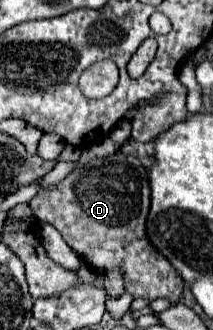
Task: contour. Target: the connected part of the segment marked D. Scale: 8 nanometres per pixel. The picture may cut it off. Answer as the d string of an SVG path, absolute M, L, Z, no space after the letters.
M114 153L110 157L94 157L88 163L76 167L72 173L68 173L56 187L38 191L28 205L40 223L54 225L64 237L64 241L68 243L68 247L76 251L80 259L90 263L98 273L106 273L114 265L120 265L124 269L126 291L132 297L144 297L148 301L162 297L162 299L168 299L172 305L178 303L184 281L178 275L178 271L172 267L172 263L146 237L146 217L150 209L150 183L148 183L148 169L142 165L142 161L136 155Z

